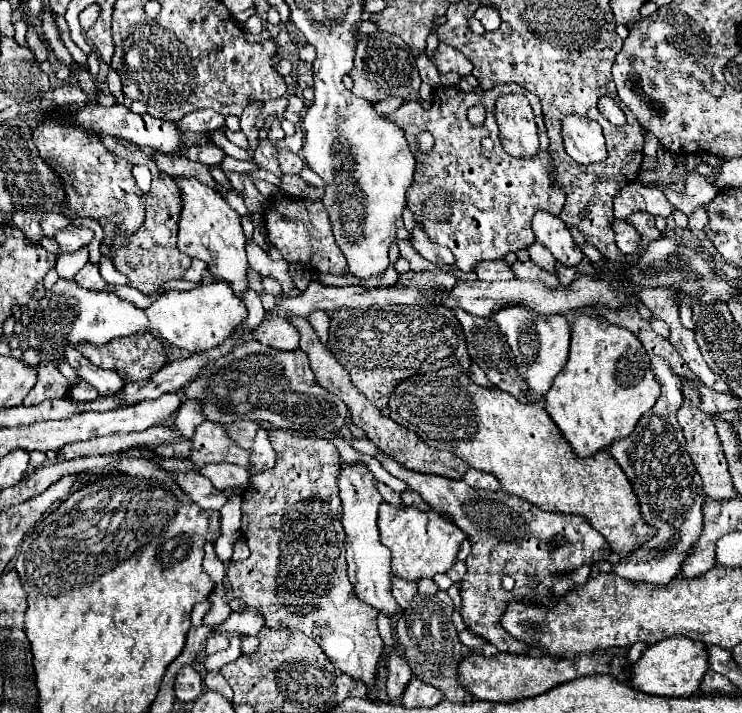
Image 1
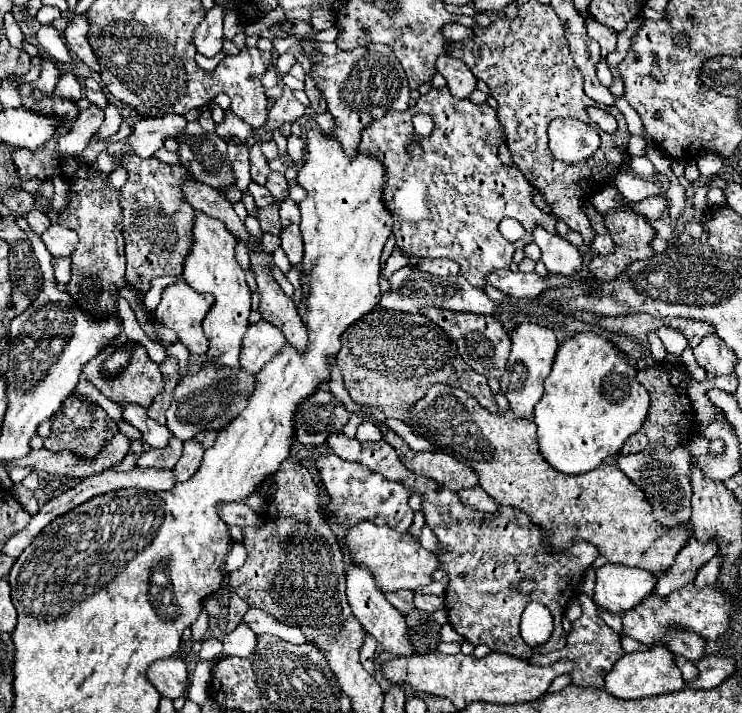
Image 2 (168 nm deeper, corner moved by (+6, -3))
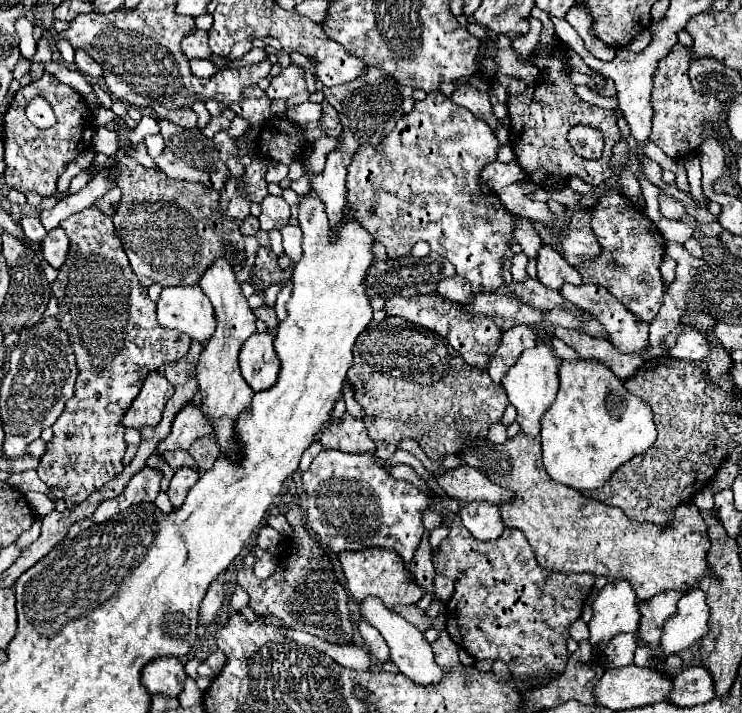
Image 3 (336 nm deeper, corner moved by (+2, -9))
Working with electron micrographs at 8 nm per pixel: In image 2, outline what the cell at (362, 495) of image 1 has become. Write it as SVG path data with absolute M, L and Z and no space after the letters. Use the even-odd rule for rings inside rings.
M350 557L346 563L346 595L348 595L348 605L354 613L354 617L360 621L360 625L378 641L384 645L386 651L394 653L394 655L404 655L408 657L410 653L414 653L414 649L410 647L406 633L406 621L404 615L398 613L384 597L384 593L376 587L374 577L370 577L370 573L366 573L366 569L362 569L362 565L350 565Z

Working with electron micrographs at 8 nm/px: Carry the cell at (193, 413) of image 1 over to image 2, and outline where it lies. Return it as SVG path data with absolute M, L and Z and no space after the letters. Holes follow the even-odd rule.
M174 435L170 437L170 445L166 445L166 449L150 449L146 453L140 455L138 459L138 467L174 467L176 461L180 459L182 453L182 441L176 439Z

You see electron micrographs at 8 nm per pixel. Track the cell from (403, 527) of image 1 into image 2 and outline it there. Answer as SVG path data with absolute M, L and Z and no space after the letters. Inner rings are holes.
M360 521L352 529L346 531L344 543L352 555L352 561L368 567L378 587L386 591L400 591L400 589L418 589L422 585L432 583L432 573L438 569L438 557L432 551L426 551L416 537L410 533L398 533L388 525L374 525L370 521Z

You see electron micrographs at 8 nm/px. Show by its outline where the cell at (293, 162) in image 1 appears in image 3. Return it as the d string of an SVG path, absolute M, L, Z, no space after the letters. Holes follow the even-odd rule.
M268 195L262 201L262 213L258 217L260 229L264 229L264 231L282 229L284 225L288 225L288 219L290 219L290 207L282 197Z

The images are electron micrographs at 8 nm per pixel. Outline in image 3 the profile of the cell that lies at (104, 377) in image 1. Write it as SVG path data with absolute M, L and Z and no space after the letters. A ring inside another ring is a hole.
M172 451L172 453L166 453L166 459L164 459L172 469L180 469L180 467L190 467L194 471L200 471L200 467L196 465L196 461L192 459L192 455L188 451Z

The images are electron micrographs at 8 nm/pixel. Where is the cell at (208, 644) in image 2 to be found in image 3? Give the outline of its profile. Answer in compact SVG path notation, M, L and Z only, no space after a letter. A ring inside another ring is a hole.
M216 651L212 653L208 659L206 659L206 665L212 669L214 675L218 675L218 671L224 667L224 661L226 661L226 655L222 651Z

